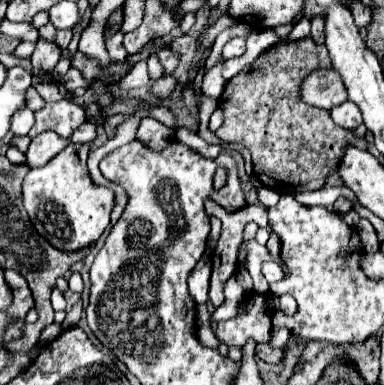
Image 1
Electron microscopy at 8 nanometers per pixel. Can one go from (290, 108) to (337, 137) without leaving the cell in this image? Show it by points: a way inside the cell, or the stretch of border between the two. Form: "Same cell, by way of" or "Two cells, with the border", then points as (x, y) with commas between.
Same cell, by way of (312, 129)

